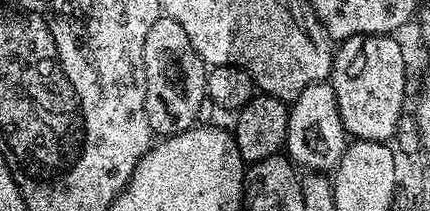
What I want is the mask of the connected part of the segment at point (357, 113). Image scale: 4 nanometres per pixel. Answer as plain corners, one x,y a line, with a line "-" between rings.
360,34
344,39
336,47
333,71
327,81
335,88
335,100
339,104
339,116
350,139
363,142
388,143
394,137
405,109
405,54
396,37
387,34

